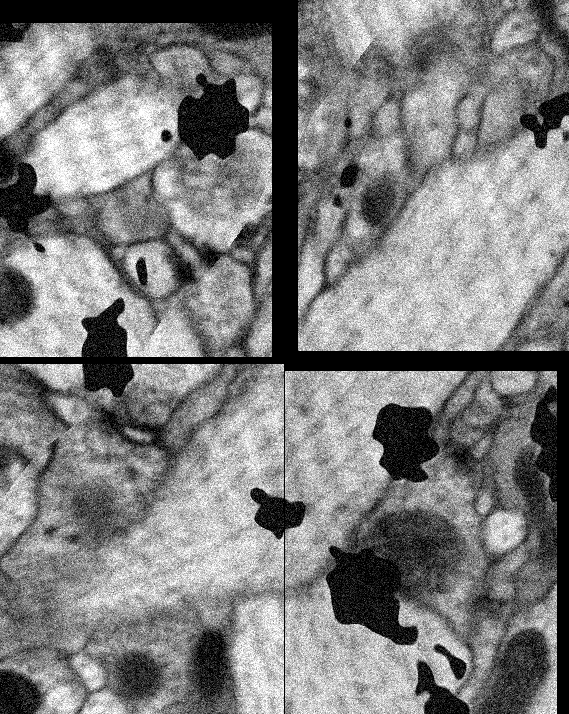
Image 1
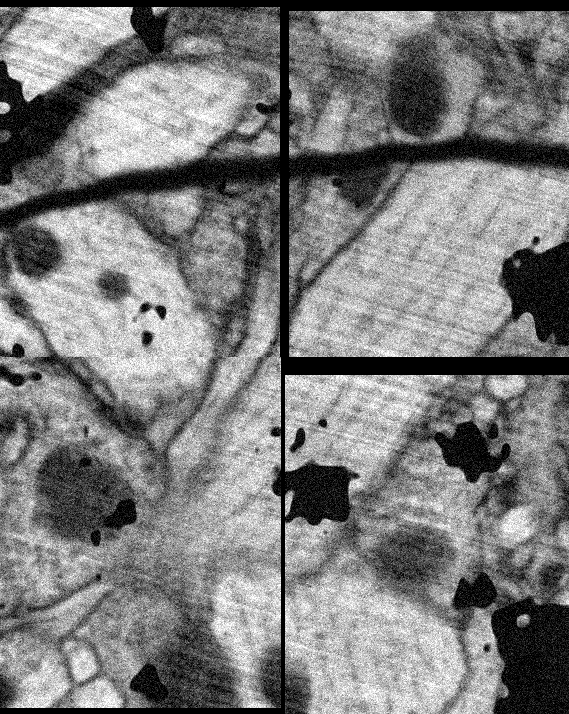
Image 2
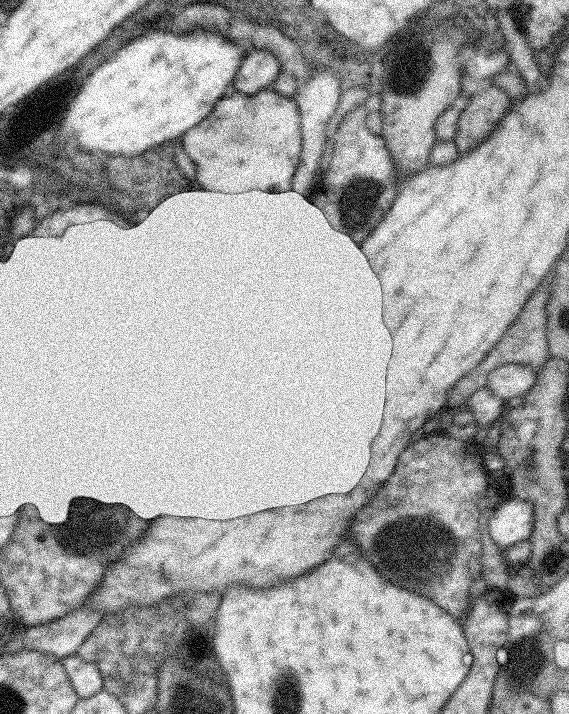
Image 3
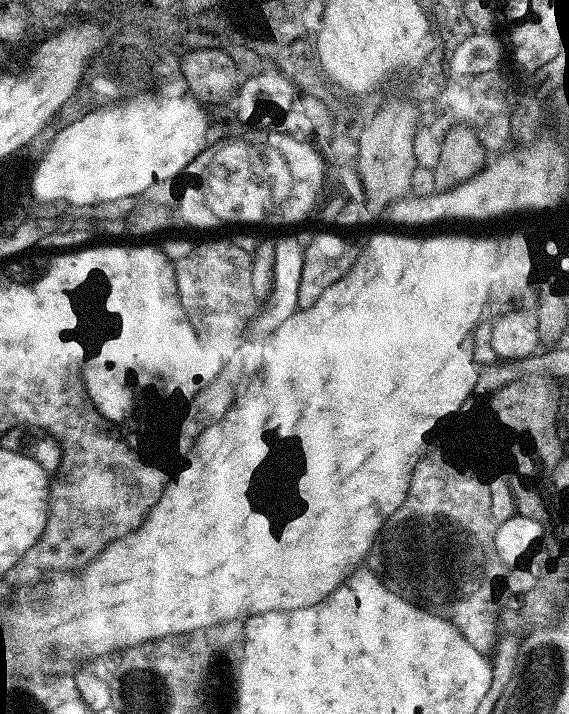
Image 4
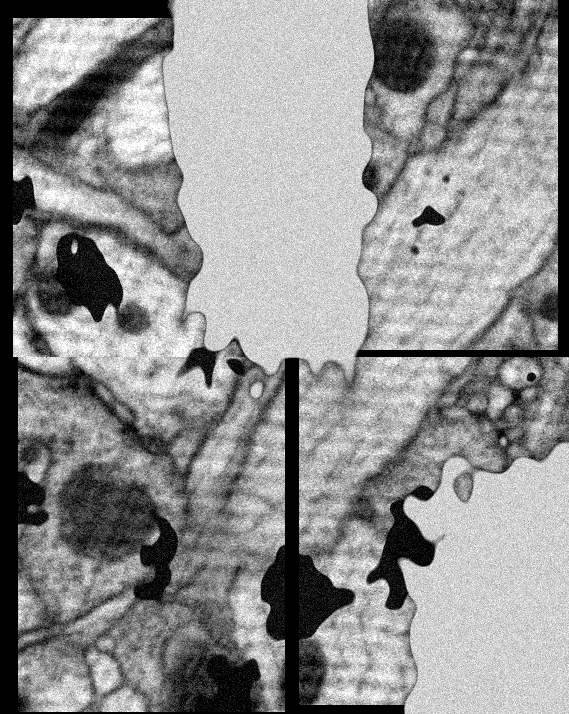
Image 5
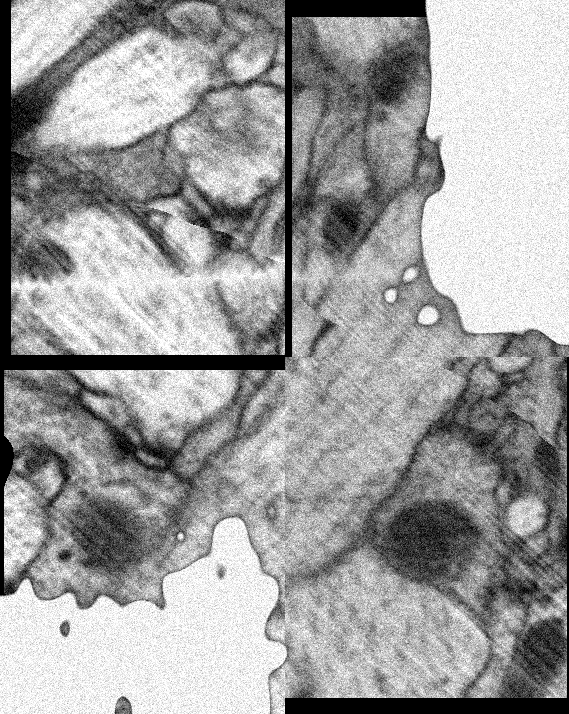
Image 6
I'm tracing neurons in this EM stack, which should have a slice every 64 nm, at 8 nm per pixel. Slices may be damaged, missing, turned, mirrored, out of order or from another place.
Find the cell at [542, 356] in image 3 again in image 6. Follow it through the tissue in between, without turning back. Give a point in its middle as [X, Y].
[531, 347]

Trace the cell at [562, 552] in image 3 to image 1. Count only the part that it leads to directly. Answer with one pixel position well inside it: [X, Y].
[522, 460]

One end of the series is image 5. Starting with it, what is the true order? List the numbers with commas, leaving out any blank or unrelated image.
5, 2, 3, 6, 1, 4

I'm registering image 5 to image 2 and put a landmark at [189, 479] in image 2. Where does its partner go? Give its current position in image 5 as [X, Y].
[212, 491]

